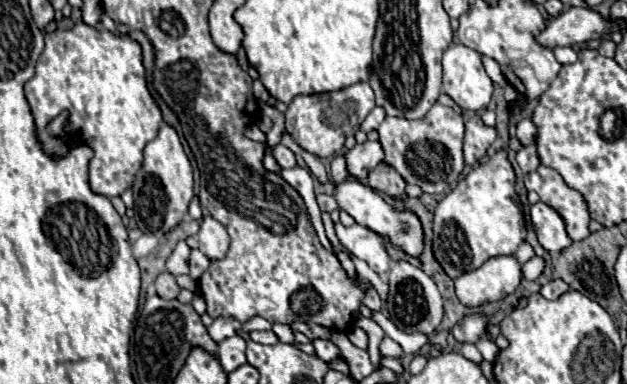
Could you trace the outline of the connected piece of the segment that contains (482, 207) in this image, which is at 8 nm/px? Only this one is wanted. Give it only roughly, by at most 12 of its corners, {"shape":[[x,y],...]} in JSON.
{"shape":[[496,150],[438,202],[434,258],[450,278],[516,254],[526,220]]}

